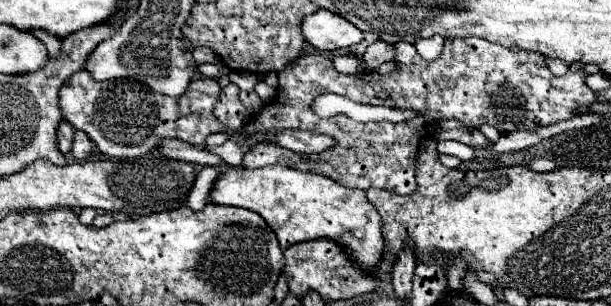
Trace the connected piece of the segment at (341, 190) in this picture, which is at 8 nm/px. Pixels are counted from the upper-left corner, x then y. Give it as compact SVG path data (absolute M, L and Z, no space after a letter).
M263 166L257 170L227 168L211 190L209 202L225 206L241 206L261 214L279 238L281 248L307 240L335 240L345 250L347 258L365 274L375 274L383 256L381 216L369 204L363 190L341 186L321 174L299 172L287 166Z

